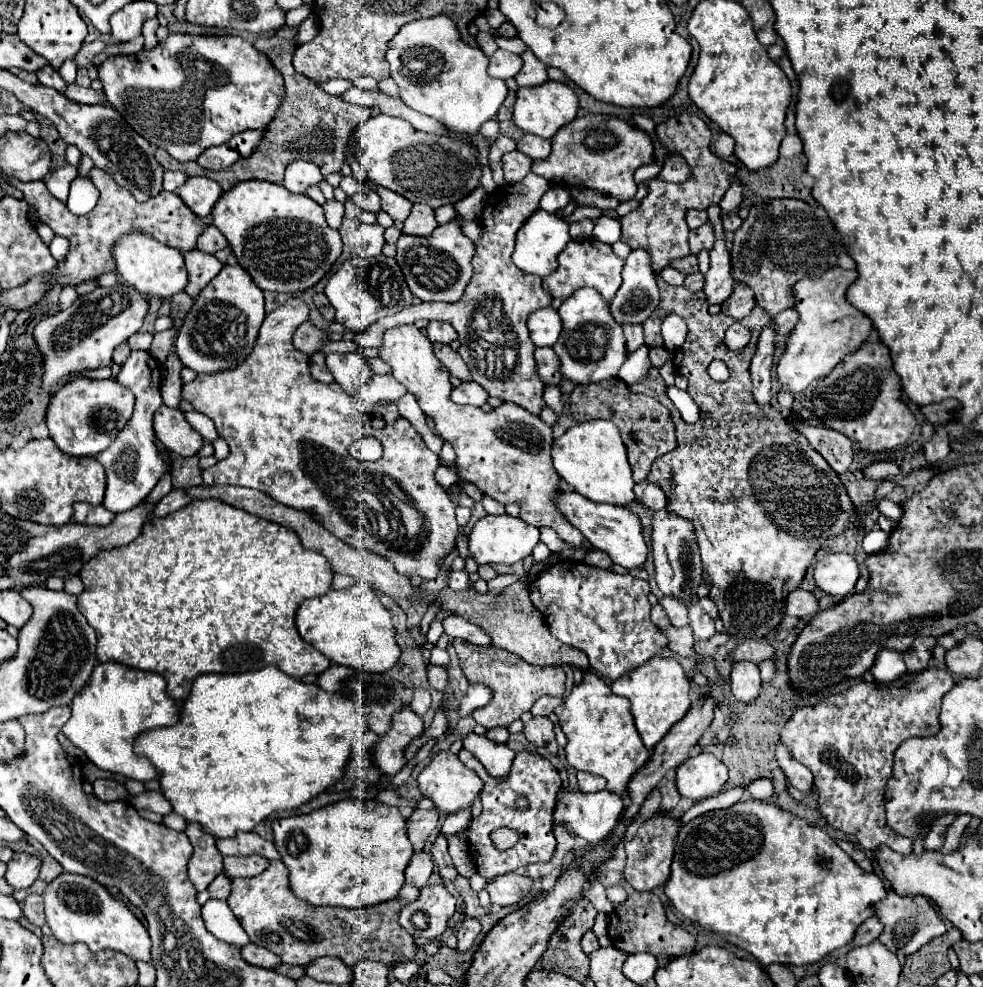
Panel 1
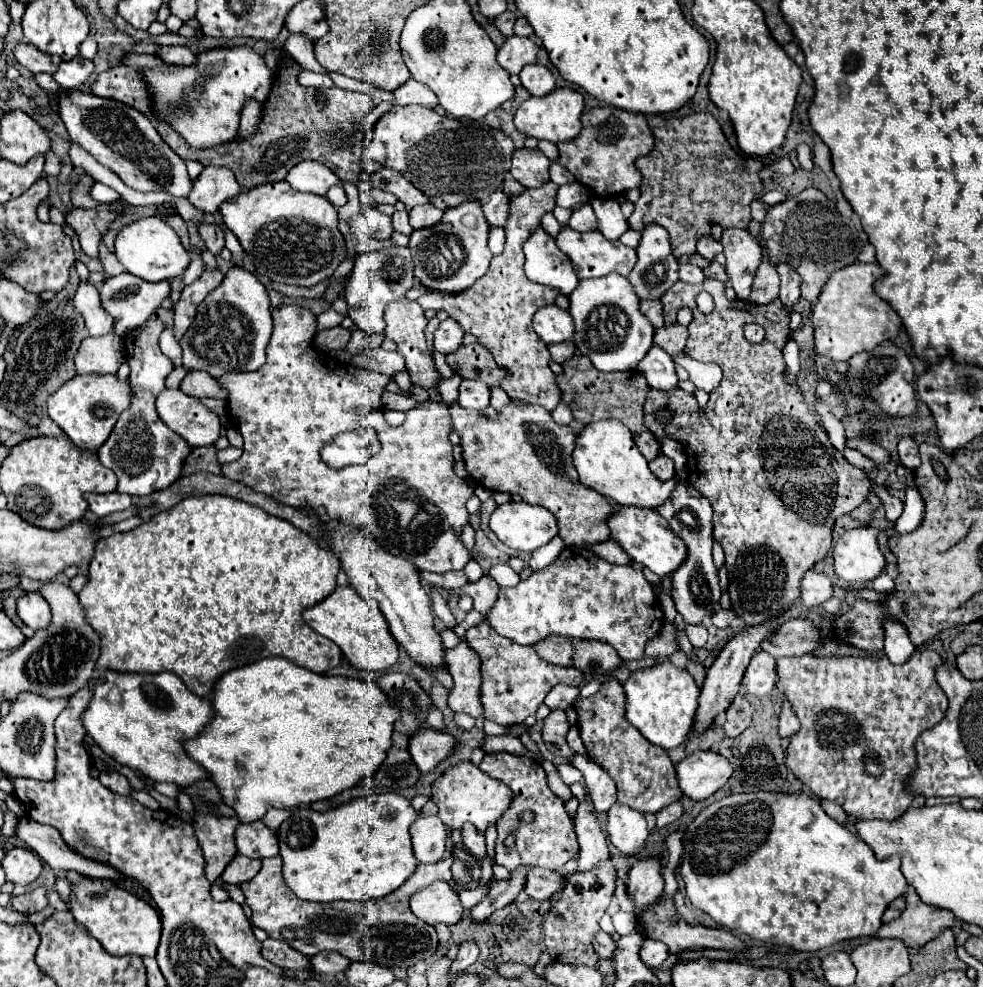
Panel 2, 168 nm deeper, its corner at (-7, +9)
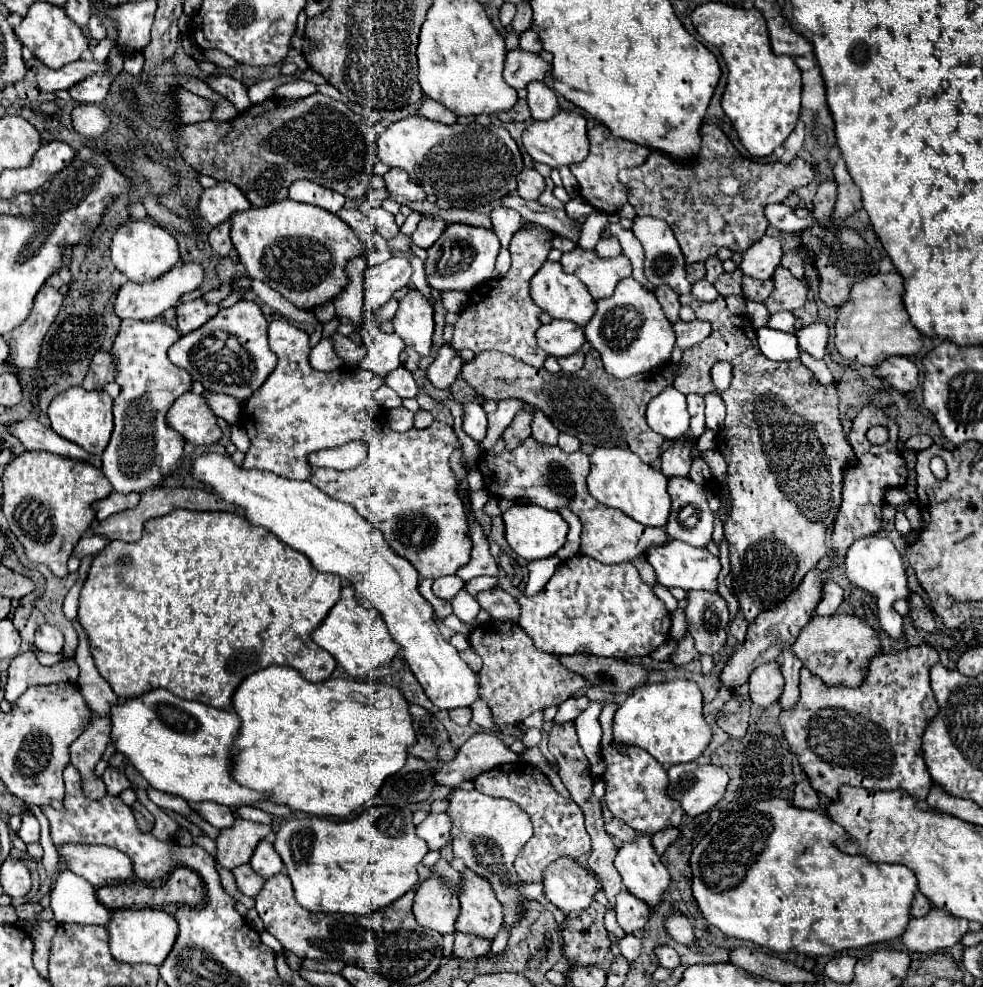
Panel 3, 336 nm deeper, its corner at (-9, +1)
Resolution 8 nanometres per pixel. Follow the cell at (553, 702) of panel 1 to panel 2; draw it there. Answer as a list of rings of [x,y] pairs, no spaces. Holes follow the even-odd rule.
[[[557,684],[551,688],[551,692],[547,694],[545,698],[545,704],[555,710],[555,708],[569,708],[573,704],[573,700],[579,696],[579,688],[571,688],[571,686],[565,686],[565,684]]]

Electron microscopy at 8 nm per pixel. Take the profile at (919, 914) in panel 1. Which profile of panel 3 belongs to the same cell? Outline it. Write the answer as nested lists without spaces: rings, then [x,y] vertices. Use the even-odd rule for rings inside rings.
[[[933,910],[925,918],[913,918],[909,930],[903,934],[903,944],[911,952],[931,954],[955,946],[967,934],[967,920],[949,914],[947,910]]]

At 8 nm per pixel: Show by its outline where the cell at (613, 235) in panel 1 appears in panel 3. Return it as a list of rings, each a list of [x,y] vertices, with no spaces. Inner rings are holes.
[[[611,236],[609,240],[599,240],[595,252],[597,252],[601,258],[613,258],[613,256],[619,256],[619,254],[621,254],[621,244]]]

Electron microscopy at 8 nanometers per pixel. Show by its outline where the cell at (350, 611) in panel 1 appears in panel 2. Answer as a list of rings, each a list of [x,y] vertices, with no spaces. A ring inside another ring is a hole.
[[[351,586],[335,588],[323,602],[307,608],[303,612],[303,620],[321,636],[335,642],[345,658],[351,662],[351,666],[365,668],[371,672],[385,670],[397,662],[399,644],[389,632],[389,624],[385,616],[379,610],[379,604],[375,600],[365,600],[357,590]]]

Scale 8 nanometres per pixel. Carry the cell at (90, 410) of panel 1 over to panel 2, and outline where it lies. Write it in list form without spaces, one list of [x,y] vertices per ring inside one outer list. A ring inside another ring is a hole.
[[[85,374],[67,380],[47,400],[51,420],[71,438],[81,450],[97,450],[111,434],[119,416],[131,406],[133,390],[129,380],[121,380],[117,374]]]

